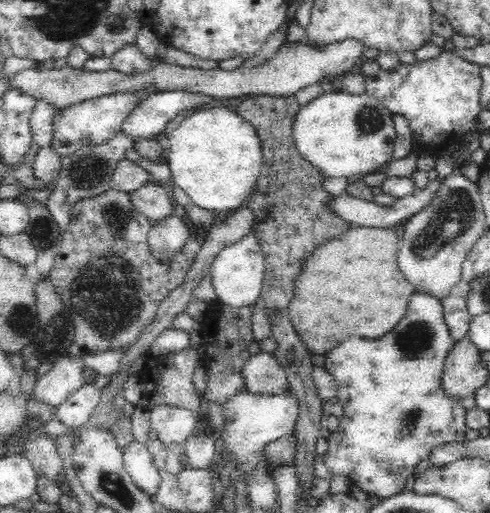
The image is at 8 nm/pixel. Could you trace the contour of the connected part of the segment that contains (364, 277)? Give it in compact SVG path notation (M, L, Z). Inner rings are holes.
M351 227L339 238L317 247L305 261L287 311L312 355L328 354L351 335L379 338L397 325L407 309L412 285L397 265L400 239L397 228Z

